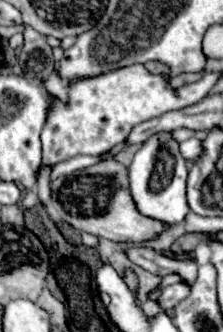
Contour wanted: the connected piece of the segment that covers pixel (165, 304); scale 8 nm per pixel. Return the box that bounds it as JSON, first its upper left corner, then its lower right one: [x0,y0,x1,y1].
[156,283,190,309]

